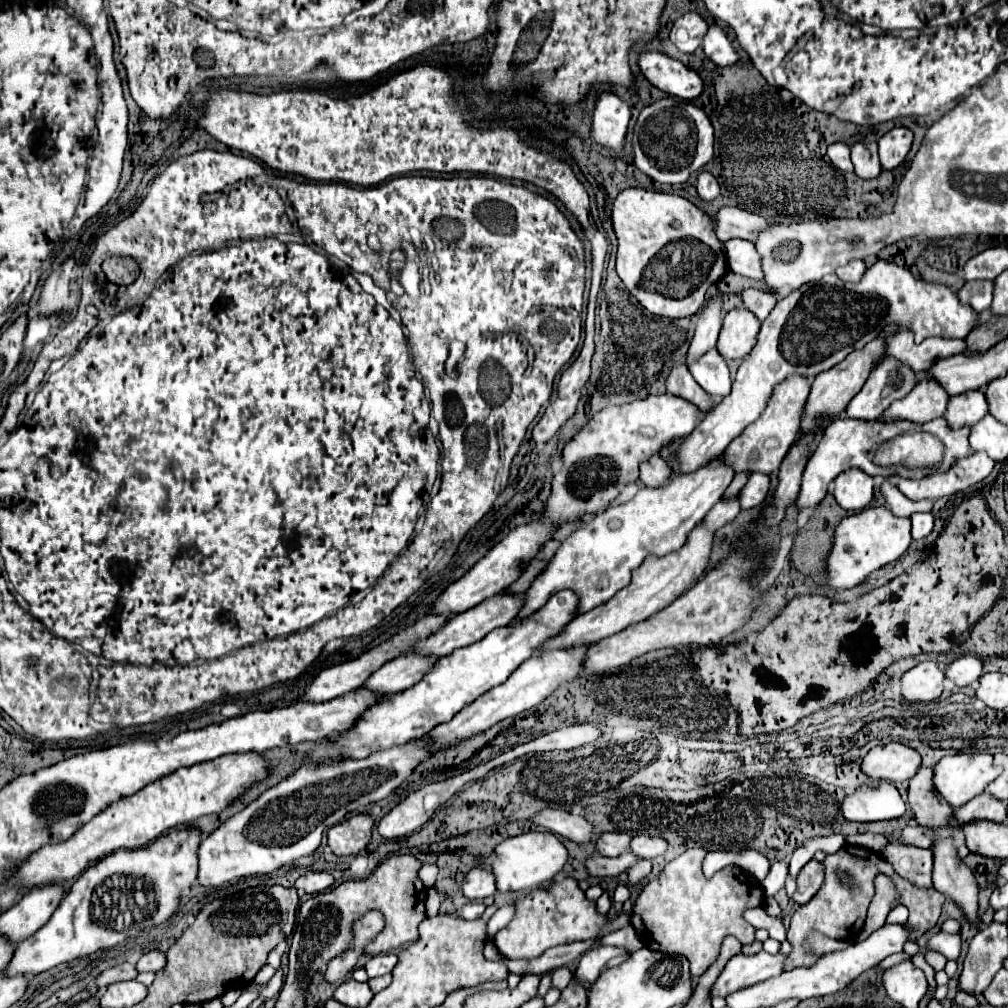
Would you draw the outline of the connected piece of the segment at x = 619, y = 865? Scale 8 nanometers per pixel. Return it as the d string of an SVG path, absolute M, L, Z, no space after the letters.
M625 852L625 854L617 856L617 858L607 858L607 856L595 854L595 856L591 856L591 858L585 860L585 868L587 868L589 876L615 878L621 874L621 872L629 870L635 860L637 860L637 856L631 854L631 852Z

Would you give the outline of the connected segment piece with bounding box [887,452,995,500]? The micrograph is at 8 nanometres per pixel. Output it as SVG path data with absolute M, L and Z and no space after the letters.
M973 452L971 456L957 460L955 466L943 474L935 472L923 480L905 480L899 476L887 480L897 484L897 488L911 500L939 500L943 496L957 494L985 480L991 474L993 466L995 462L985 456L985 452Z

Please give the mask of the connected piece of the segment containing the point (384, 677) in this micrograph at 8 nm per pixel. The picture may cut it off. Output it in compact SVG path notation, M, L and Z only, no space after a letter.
M399 656L373 672L365 686L379 696L403 692L405 688L417 684L425 672L429 672L429 664L433 664L433 660L421 660L421 656Z

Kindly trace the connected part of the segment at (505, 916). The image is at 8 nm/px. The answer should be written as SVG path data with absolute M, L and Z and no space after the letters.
M503 906L503 908L499 908L497 912L495 912L495 916L489 920L489 924L487 924L487 930L489 930L489 934L497 934L501 928L505 928L509 922L511 922L511 918L515 916L515 908L513 906Z

